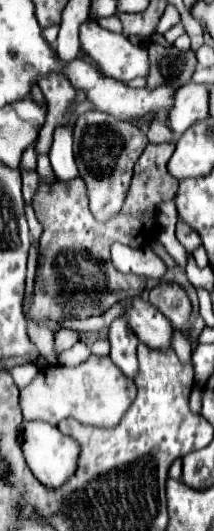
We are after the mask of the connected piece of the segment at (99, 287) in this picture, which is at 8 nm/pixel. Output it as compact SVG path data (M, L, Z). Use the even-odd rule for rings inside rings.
M173 142L145 146L145 150L143 150L143 154L137 160L137 166L133 170L133 178L131 178L131 186L129 186L129 194L125 198L123 210L107 224L97 222L93 218L89 204L87 204L87 188L85 188L85 182L81 178L71 180L71 182L57 180L53 186L45 186L43 182L39 182L39 192L33 200L33 208L35 208L39 222L43 224L43 236L41 236L41 256L39 256L37 278L35 278L35 296L33 296L31 312L29 312L29 316L33 320L37 320L37 322L45 322L45 320L61 322L67 318L83 320L83 318L99 316L99 314L107 312L115 302L143 294L145 280L141 276L135 276L135 274L117 272L113 268L109 250L111 250L113 242L119 242L119 238L135 238L135 248L145 246L147 238L151 238L151 242L155 240L155 236L157 236L157 210L159 210L161 202L173 200L177 194L177 180L167 170L167 162L169 162L173 150L175 150Z

